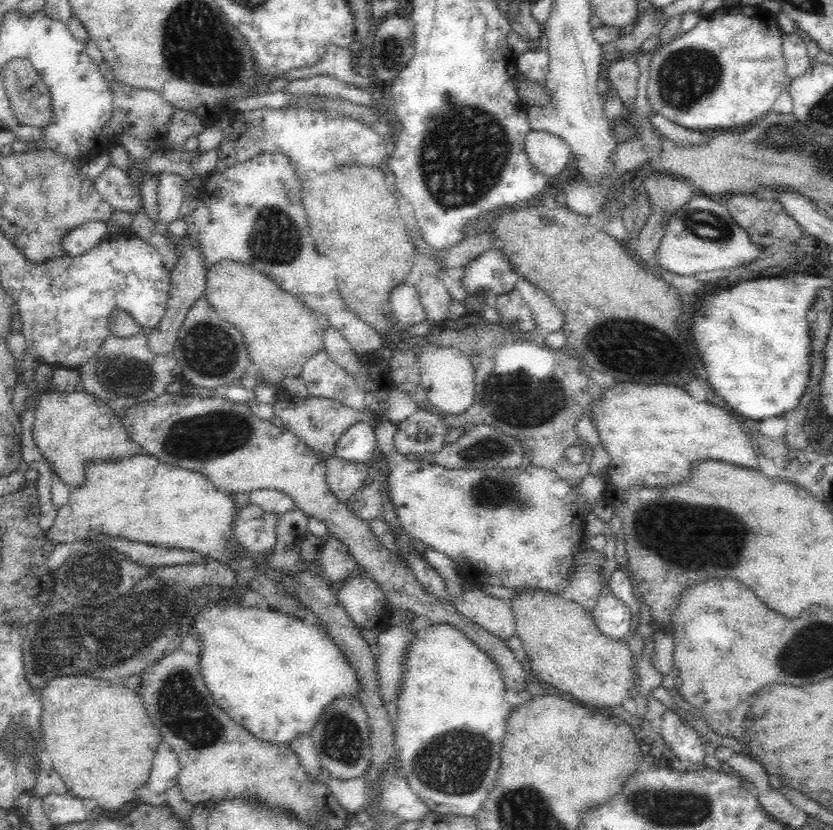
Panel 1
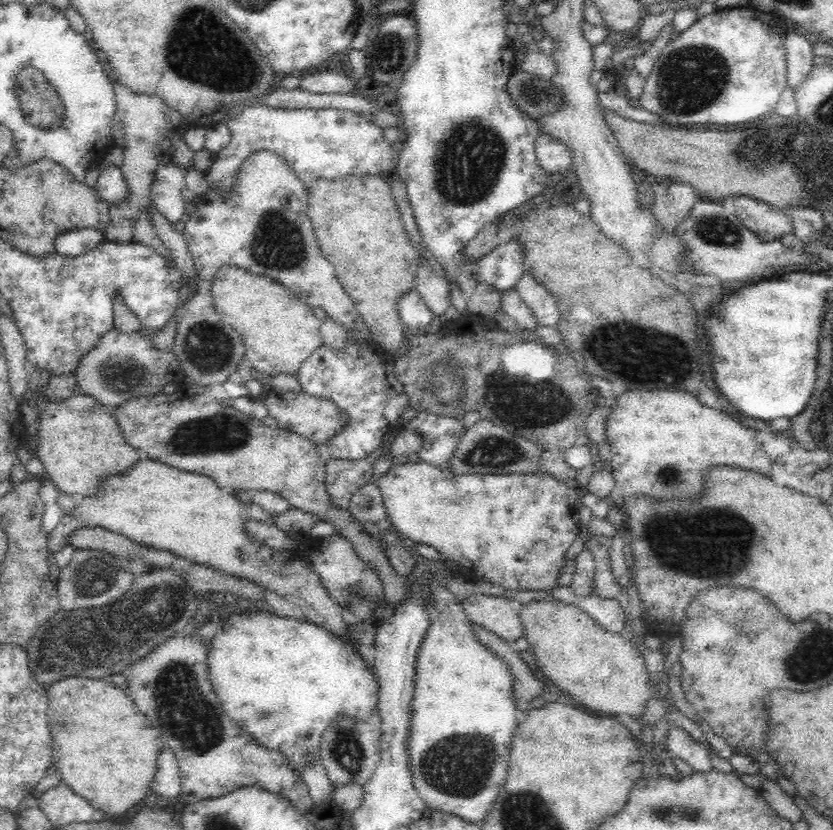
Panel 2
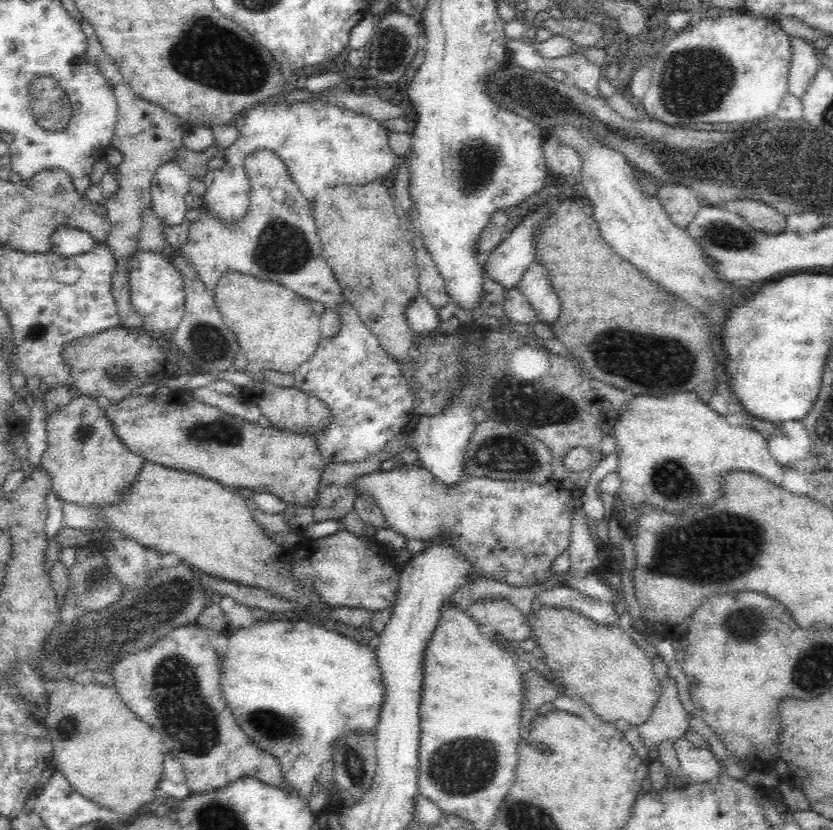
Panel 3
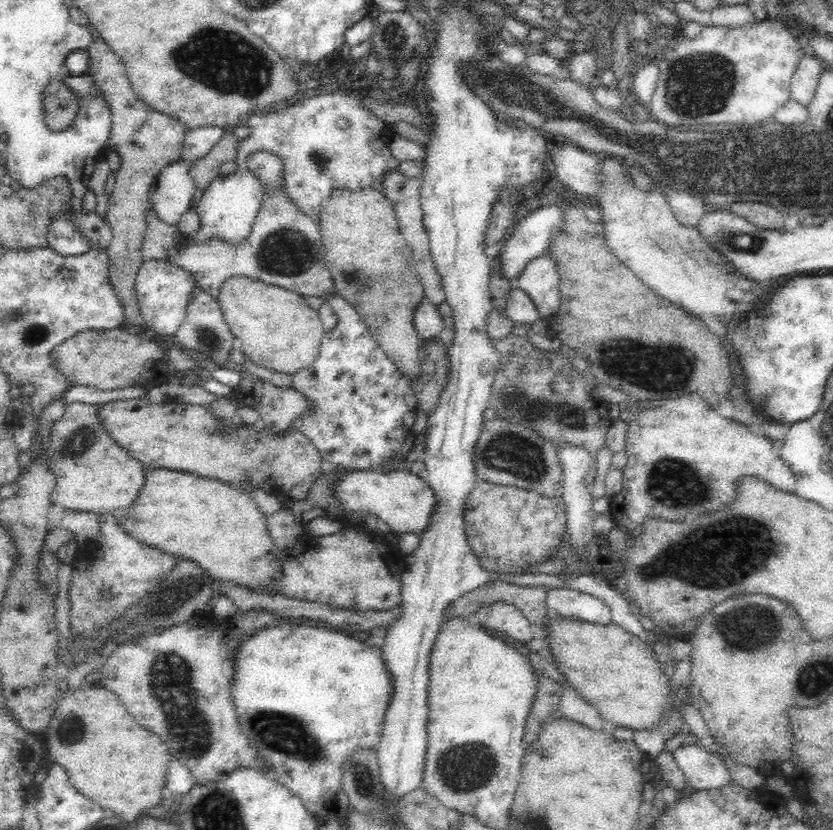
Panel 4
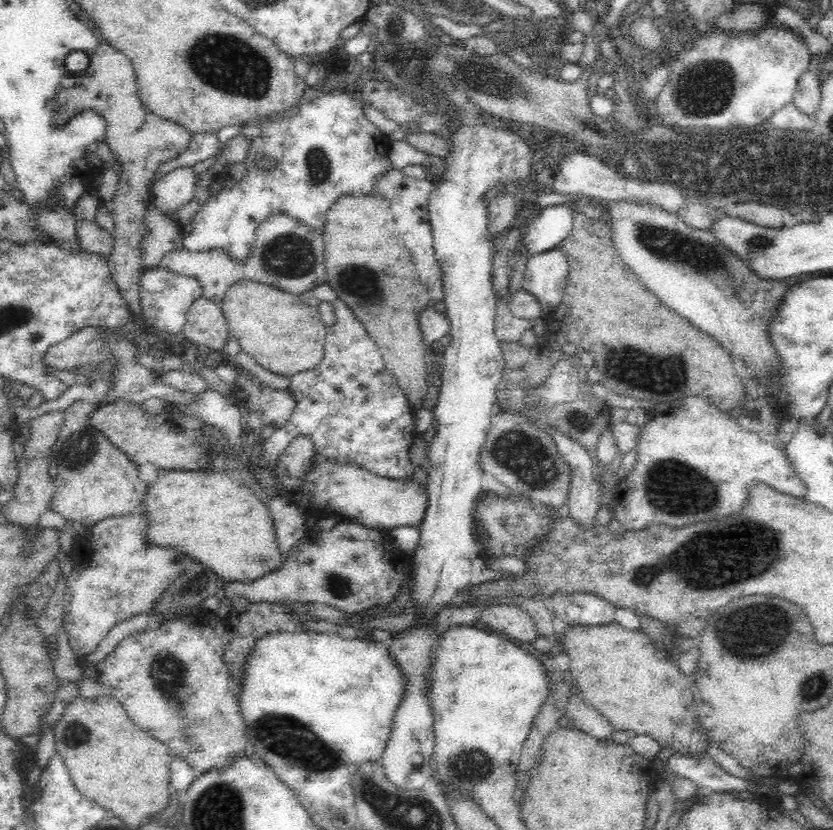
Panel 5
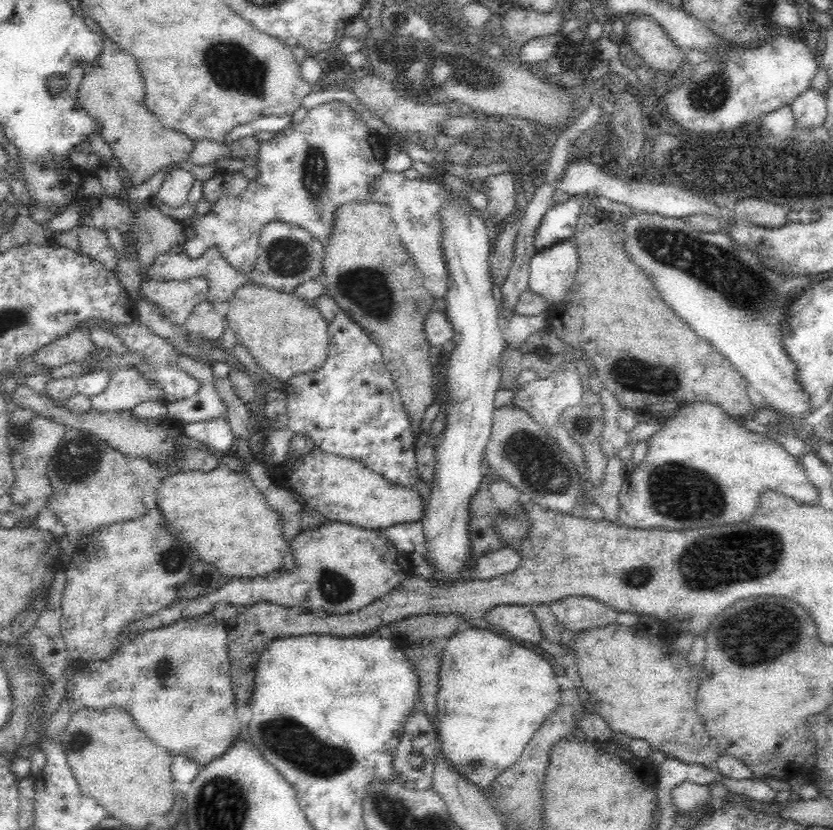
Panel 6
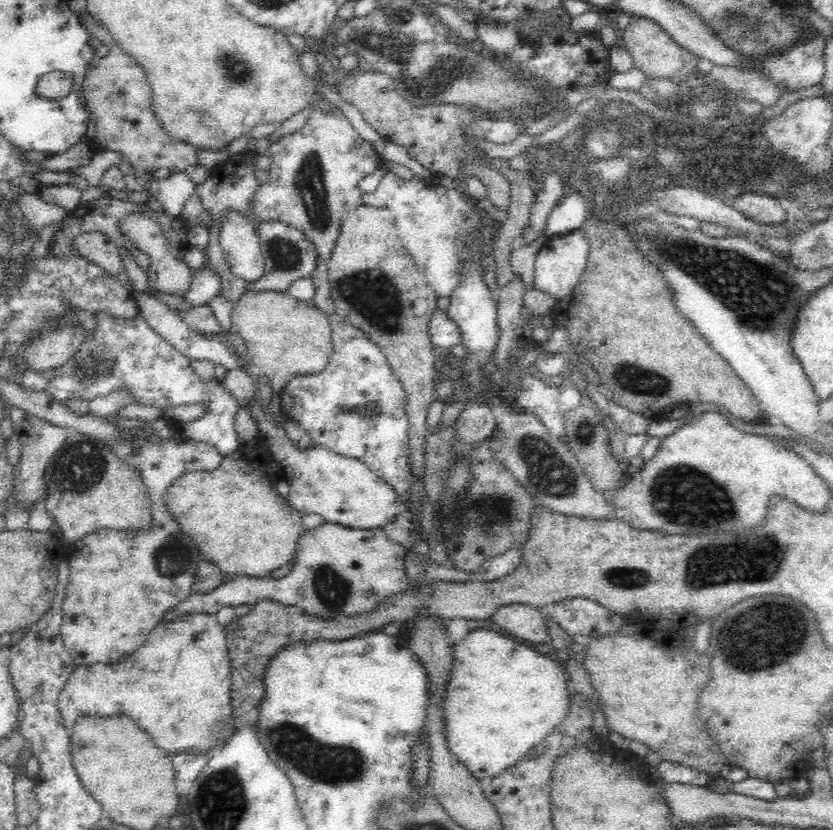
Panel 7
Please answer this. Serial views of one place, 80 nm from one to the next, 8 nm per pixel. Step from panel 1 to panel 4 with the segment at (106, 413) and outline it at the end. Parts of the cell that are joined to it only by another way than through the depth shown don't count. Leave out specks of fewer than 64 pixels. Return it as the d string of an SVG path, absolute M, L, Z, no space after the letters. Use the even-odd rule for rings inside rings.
M75 402L68 404L62 418L54 423L44 452L56 480L52 506L100 516L130 508L144 488L145 467L110 437L100 424L99 412L96 405Z

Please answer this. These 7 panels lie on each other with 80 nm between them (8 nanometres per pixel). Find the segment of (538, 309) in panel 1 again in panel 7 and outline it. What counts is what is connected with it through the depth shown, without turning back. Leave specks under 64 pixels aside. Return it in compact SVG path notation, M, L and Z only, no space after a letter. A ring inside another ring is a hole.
M576 228L568 234L554 234L547 237L534 261L533 287L558 300L570 296L587 267L589 252L590 243L581 228Z

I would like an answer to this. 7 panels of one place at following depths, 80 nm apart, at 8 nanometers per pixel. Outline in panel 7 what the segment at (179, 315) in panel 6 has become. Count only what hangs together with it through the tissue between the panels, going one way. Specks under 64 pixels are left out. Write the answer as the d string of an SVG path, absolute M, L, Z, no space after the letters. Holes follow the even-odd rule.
M203 265L194 271L192 282L183 298L194 307L206 305L208 300L219 294L221 284L221 276L208 265Z

